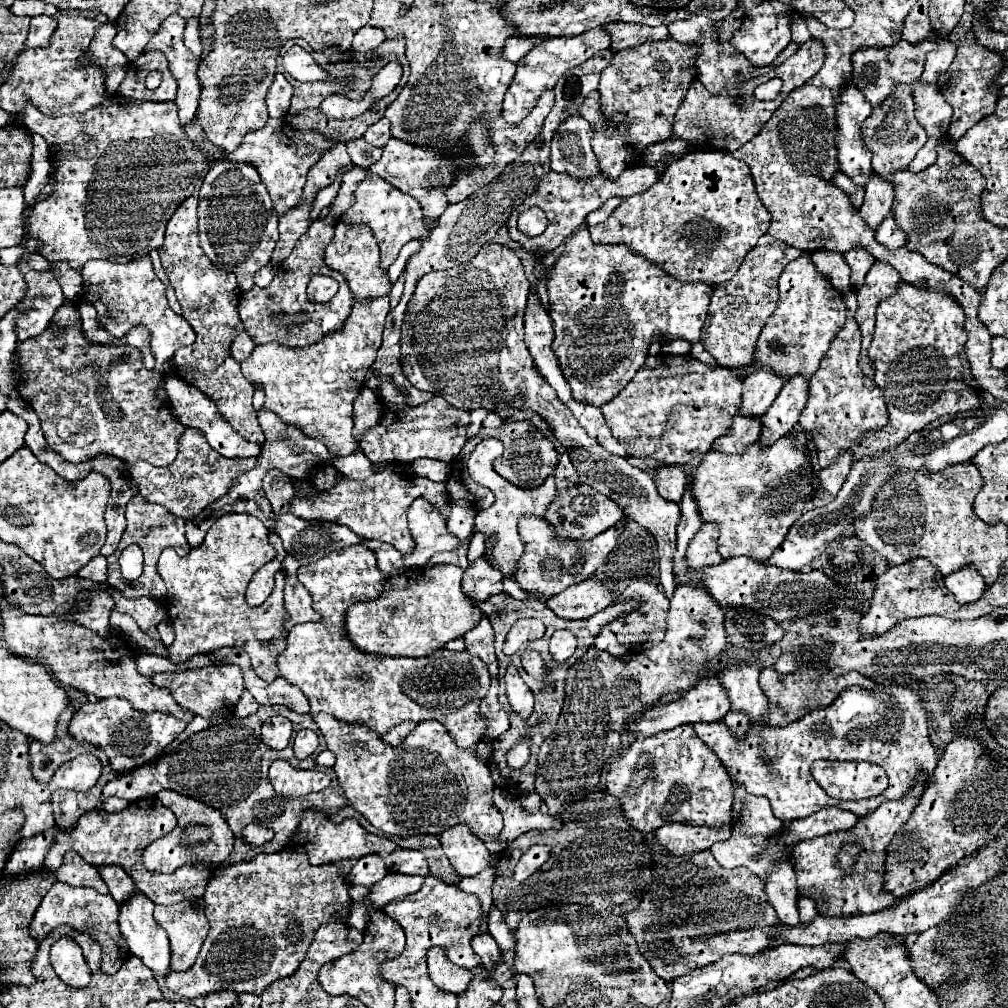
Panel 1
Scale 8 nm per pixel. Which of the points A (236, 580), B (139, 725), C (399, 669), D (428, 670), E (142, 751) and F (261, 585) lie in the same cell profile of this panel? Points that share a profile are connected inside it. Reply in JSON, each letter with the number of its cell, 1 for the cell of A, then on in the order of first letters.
{"A":1,"B":2,"C":3,"D":3,"E":2,"F":4}

